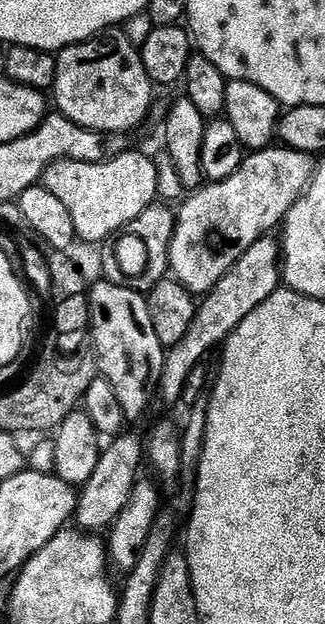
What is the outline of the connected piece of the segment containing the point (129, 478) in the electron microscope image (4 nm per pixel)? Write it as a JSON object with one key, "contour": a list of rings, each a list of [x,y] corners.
{"contour":[[[128,430],[121,431],[109,444],[112,445],[101,451],[94,474],[78,492],[74,524],[89,534],[100,534],[112,527],[118,514],[122,514],[122,506],[126,506],[130,498],[130,490],[134,490],[134,482],[141,475],[140,463],[143,465],[146,460],[145,441]]]}

